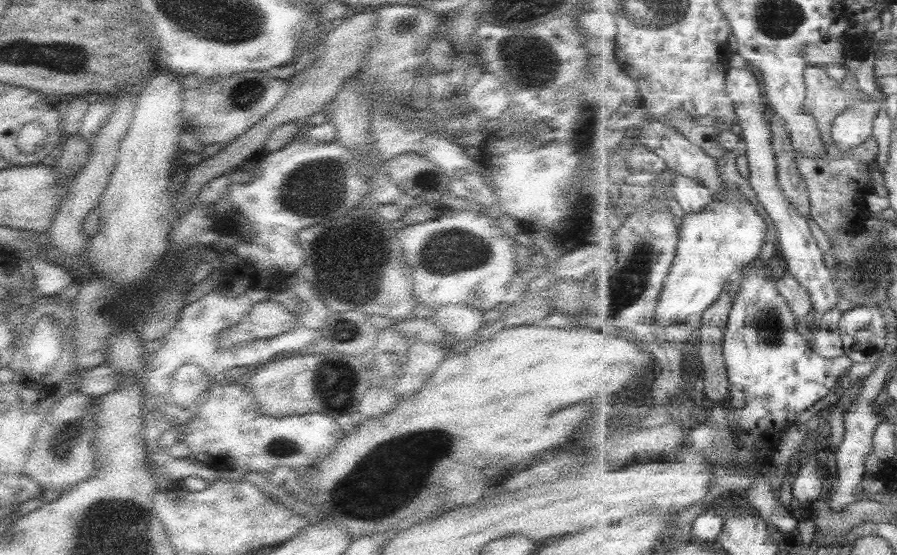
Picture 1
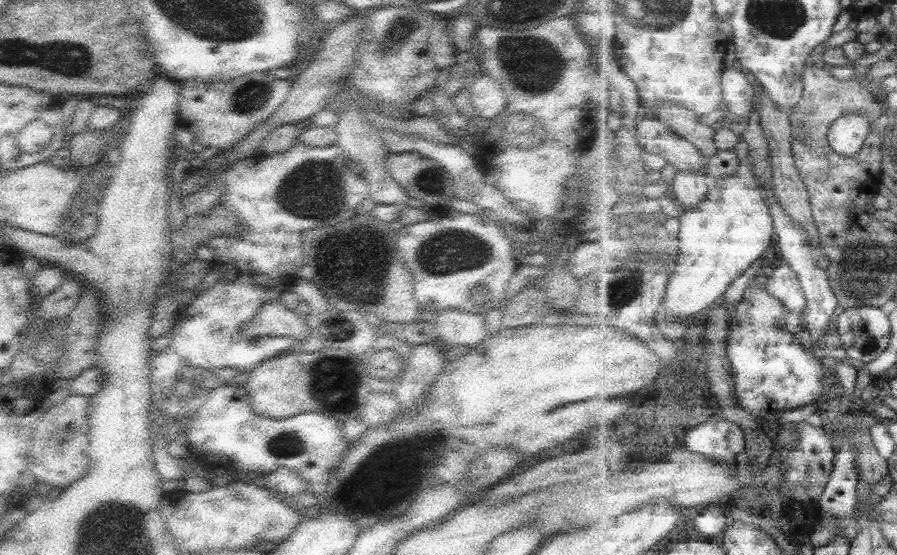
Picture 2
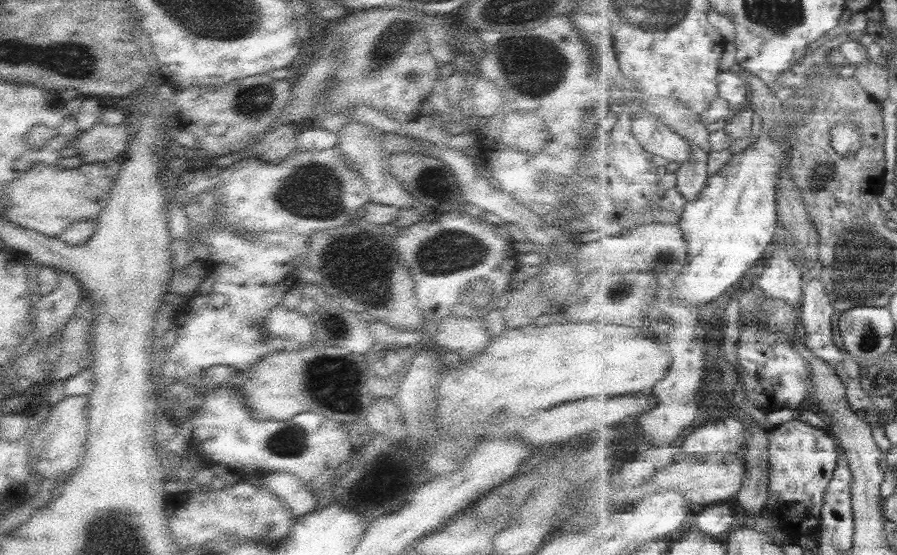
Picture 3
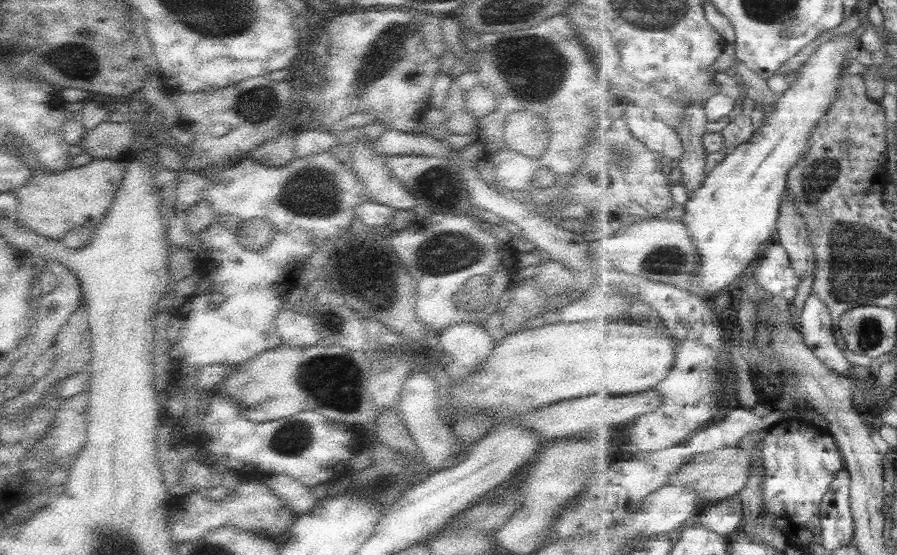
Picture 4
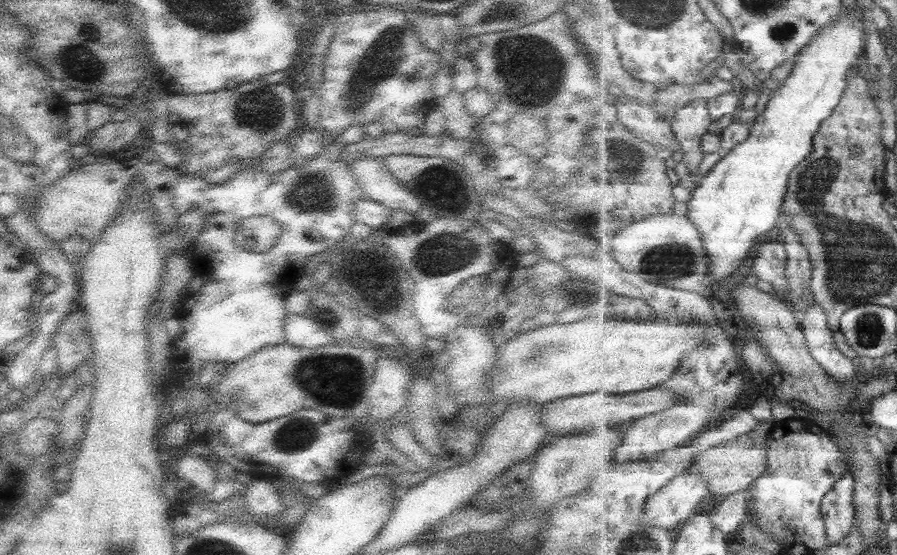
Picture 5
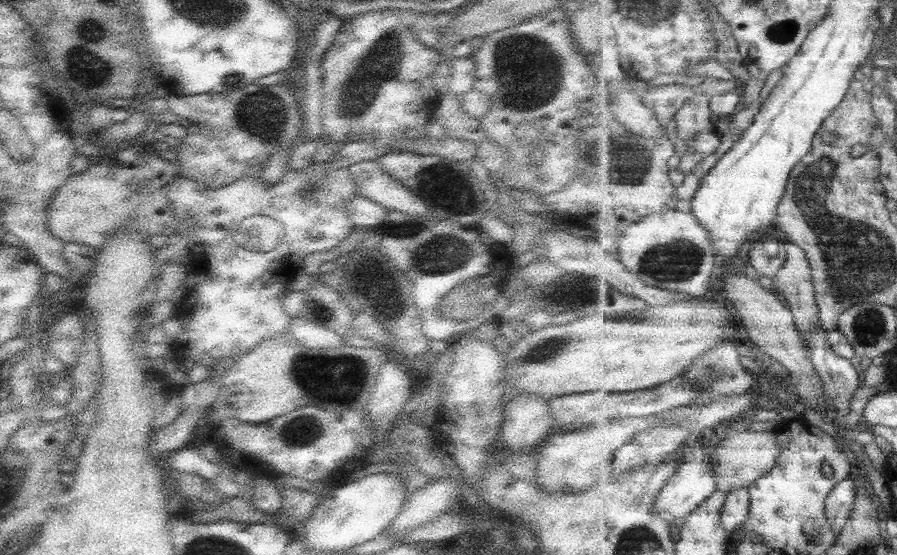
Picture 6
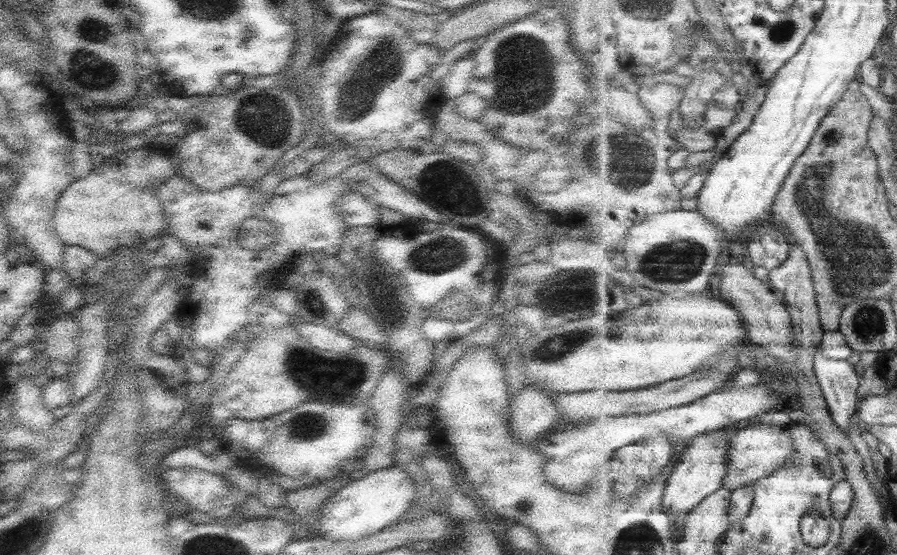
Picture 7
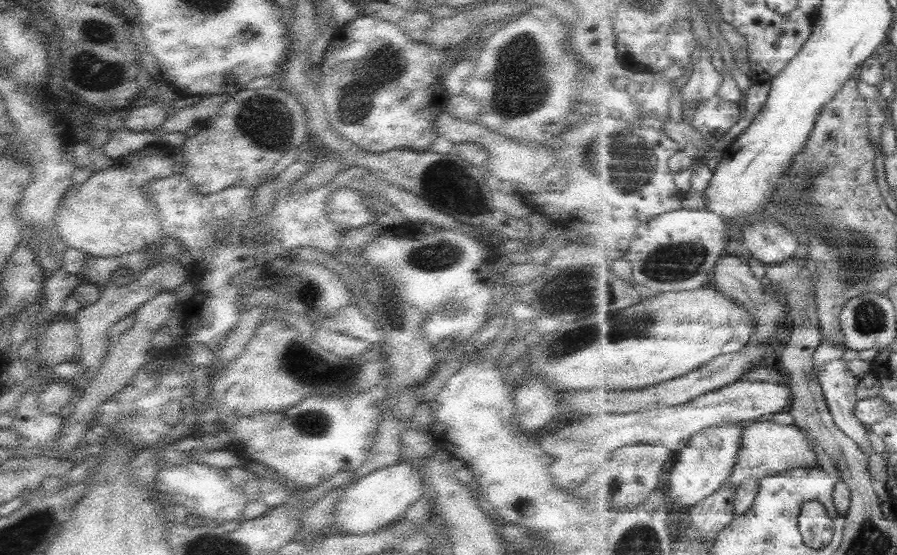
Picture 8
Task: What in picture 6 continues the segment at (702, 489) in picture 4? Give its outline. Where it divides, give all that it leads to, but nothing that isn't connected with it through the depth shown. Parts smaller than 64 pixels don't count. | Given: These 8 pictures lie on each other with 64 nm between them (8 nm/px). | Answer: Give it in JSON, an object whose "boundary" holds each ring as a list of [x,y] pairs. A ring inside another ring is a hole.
{"boundary":[[[776,428],[772,431],[752,432],[742,431],[735,436],[725,436],[720,445],[709,450],[711,463],[719,478],[719,490],[728,493],[752,486],[754,482],[767,476],[779,465],[779,458],[783,454],[783,448],[779,441]]]}

